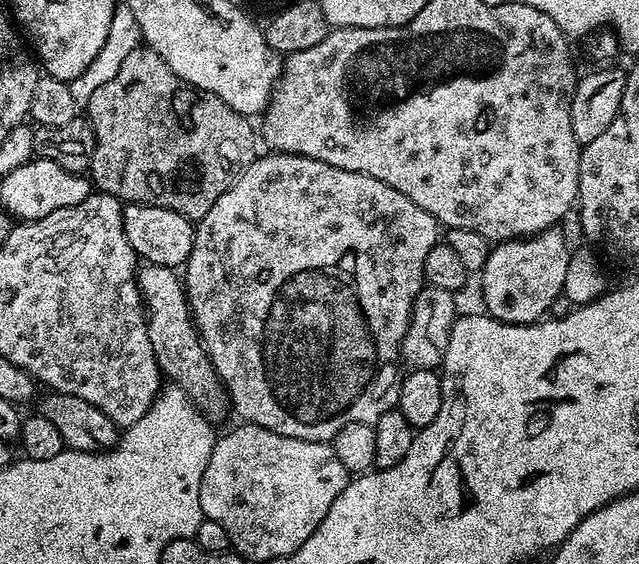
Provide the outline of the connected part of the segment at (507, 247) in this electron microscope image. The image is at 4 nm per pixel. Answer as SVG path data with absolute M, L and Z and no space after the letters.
M559 227L536 236L497 243L488 253L486 266L478 274L487 315L507 324L535 324L549 315L548 307L560 300L570 255L568 240Z

